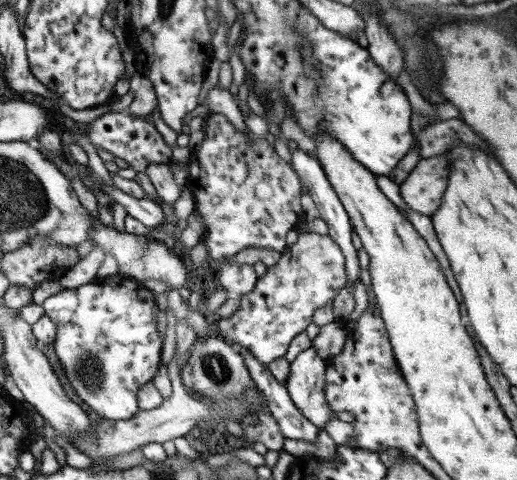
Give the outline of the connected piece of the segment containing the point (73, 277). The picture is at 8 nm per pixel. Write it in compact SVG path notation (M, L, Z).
M96 245L87 256L79 261L79 264L61 272L57 280L63 289L71 289L80 287L86 283L96 281L97 270L101 268L103 260L105 260L106 252L101 246Z

